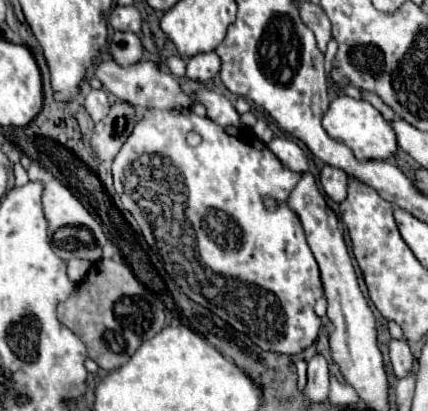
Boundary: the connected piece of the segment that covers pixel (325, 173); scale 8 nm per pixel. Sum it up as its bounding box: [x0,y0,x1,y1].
[320,164,348,202]

